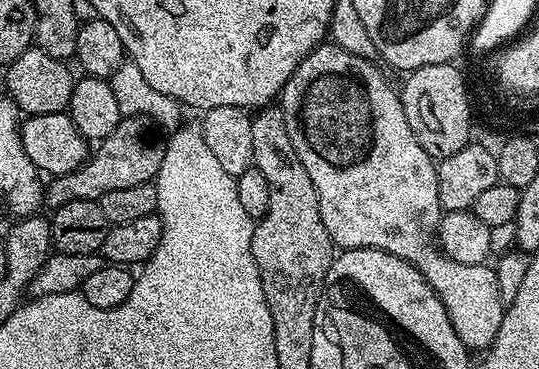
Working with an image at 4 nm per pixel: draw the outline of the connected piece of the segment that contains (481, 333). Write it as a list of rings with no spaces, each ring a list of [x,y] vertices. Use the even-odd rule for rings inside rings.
[[[457,261],[451,262],[452,277],[431,278],[432,290],[442,299],[442,307],[446,307],[446,315],[450,315],[450,323],[454,331],[458,331],[458,339],[464,341],[469,351],[487,350],[496,338],[496,326],[502,323],[506,306],[497,300],[496,271],[492,267],[465,267]]]

